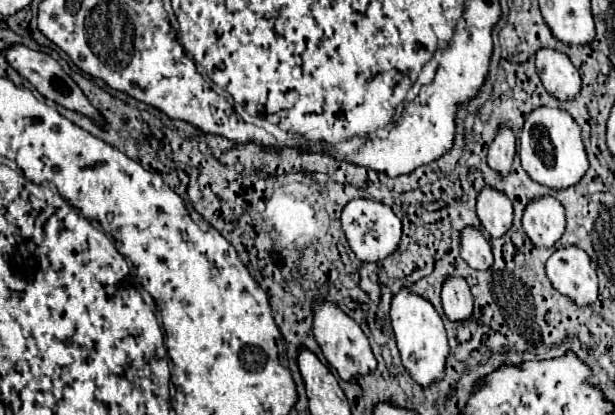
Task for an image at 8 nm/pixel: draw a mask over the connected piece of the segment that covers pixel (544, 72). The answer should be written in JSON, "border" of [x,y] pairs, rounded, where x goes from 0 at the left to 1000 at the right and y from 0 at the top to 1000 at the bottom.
{"border":[[[876,116],[870,130],[870,159],[893,227],[912,241],[925,241],[941,227],[945,183],[922,130],[896,116]]]}

